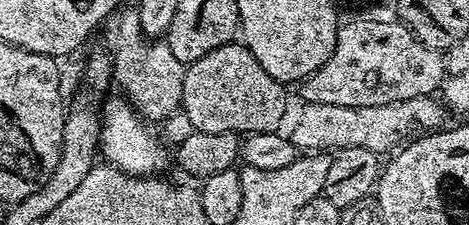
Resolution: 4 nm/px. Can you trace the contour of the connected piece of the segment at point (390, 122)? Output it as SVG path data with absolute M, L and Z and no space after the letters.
M432 96L418 97L417 99L403 100L397 104L378 105L377 107L339 107L336 104L309 104L305 103L295 121L295 126L289 130L289 136L296 149L300 151L329 151L332 149L347 148L348 146L364 146L380 155L391 147L396 148L415 127L423 131L435 131L444 126L446 108Z

